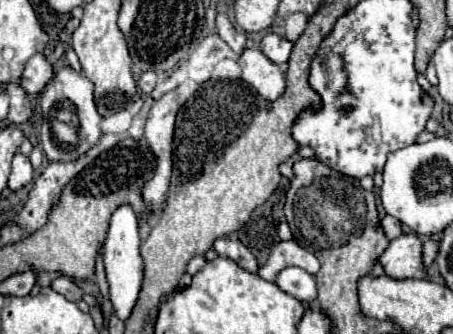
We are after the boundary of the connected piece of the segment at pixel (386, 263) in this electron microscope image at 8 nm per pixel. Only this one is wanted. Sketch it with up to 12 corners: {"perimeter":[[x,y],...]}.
{"perimeter":[[414,232],[390,240],[380,256],[394,280],[428,278]]}

